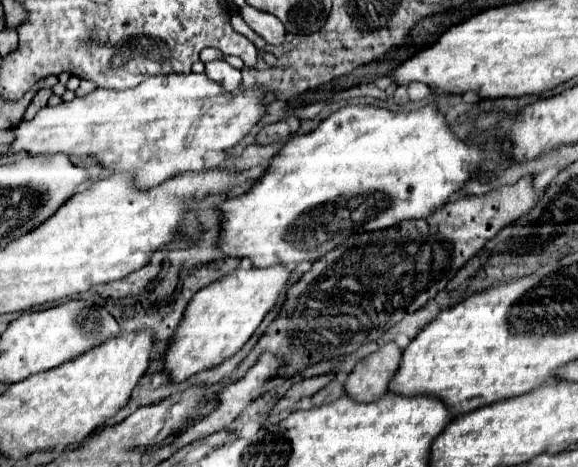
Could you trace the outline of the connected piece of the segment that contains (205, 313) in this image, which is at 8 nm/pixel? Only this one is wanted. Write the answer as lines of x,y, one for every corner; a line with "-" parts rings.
276,263
274,267
258,269
238,267
234,273
200,289
186,307
184,319
178,325
172,345
166,353
164,365
172,375
172,381
184,381
190,375
216,367
224,359
232,357
252,337
262,319
272,311
280,293
290,287
292,267

